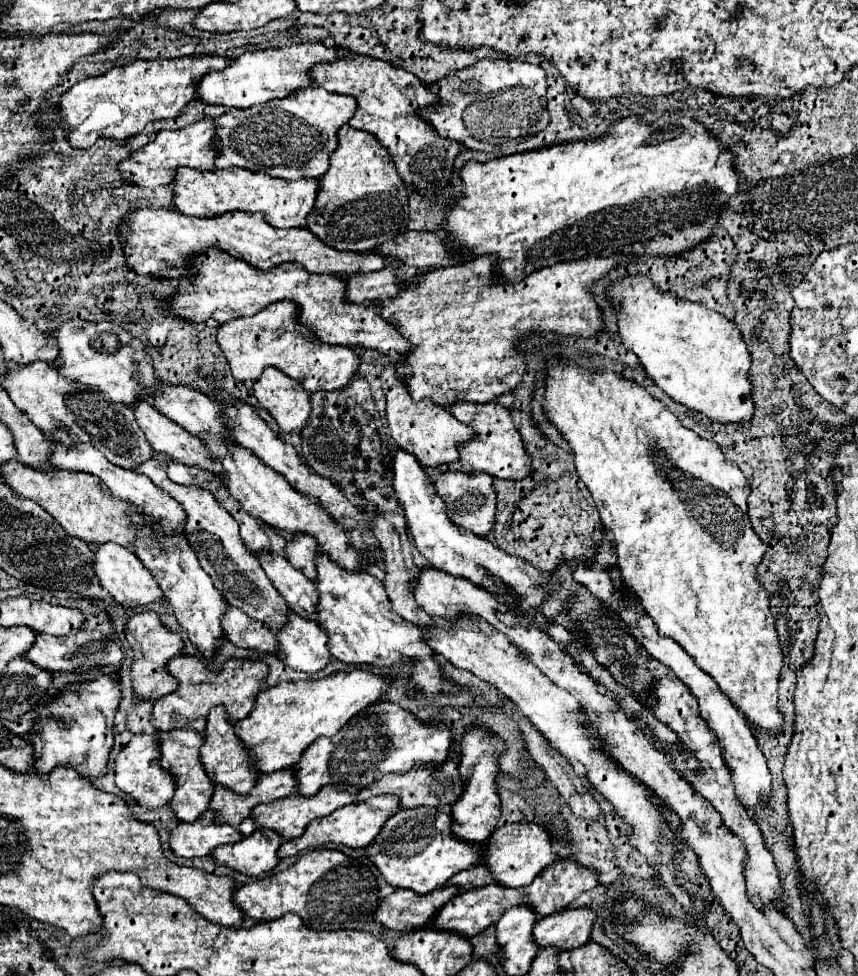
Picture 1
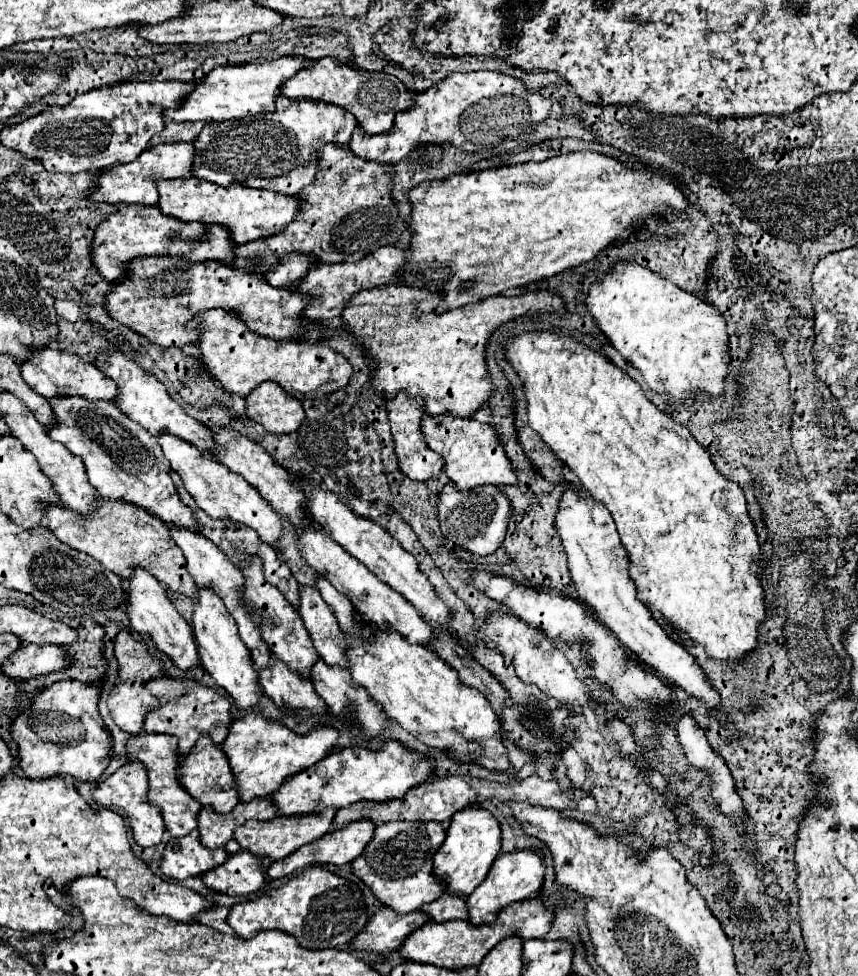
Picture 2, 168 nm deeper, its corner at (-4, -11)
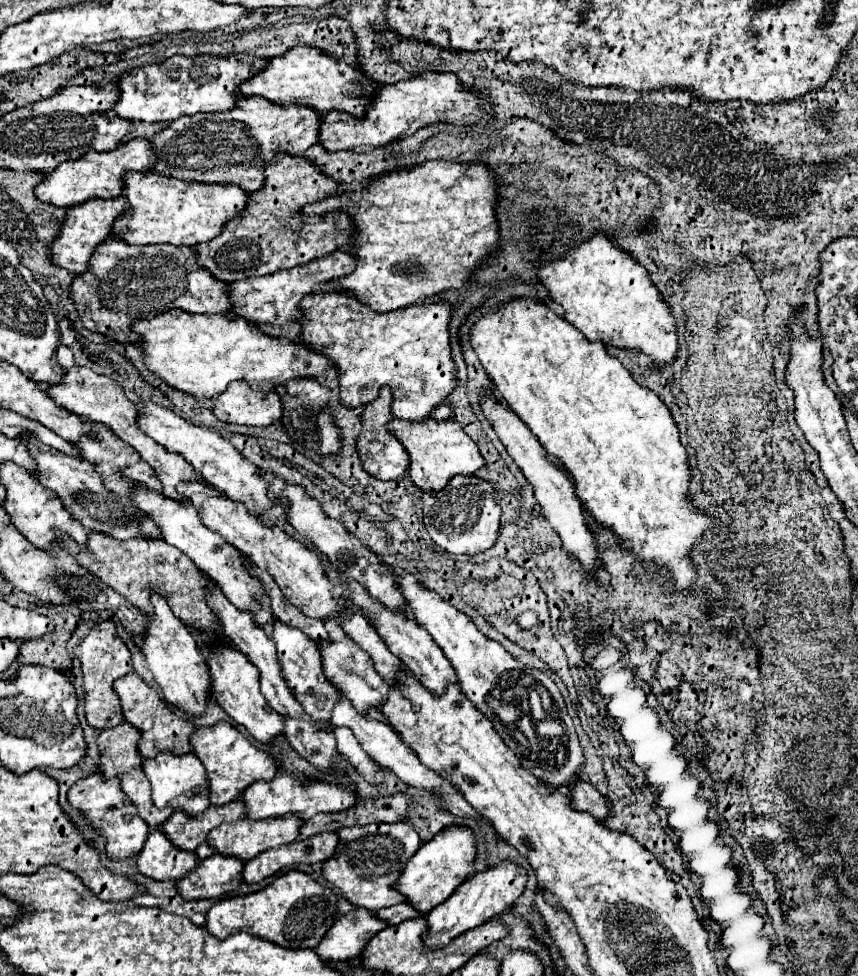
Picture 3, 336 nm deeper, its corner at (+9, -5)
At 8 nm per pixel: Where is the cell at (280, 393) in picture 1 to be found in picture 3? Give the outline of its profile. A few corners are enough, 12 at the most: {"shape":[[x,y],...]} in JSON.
{"shape":[[240,382],[214,398],[222,422],[270,426],[282,416],[276,392]]}

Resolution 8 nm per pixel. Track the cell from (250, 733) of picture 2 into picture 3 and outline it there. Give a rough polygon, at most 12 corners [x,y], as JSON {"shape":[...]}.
{"shape":[[234,726],[194,730],[212,806],[268,782],[278,766]]}

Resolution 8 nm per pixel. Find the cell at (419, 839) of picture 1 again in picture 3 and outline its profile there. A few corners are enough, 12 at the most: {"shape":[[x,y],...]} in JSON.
{"shape":[[406,822],[342,828],[322,876],[354,906],[404,902],[392,888],[420,848]]}

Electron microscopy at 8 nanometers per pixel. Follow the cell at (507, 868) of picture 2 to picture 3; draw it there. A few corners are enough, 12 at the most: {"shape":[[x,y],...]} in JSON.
{"shape":[[510,860],[474,874],[426,918],[428,948],[500,916],[524,892]]}

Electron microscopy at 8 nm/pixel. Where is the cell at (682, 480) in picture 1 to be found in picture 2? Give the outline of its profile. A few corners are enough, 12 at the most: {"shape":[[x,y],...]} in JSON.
{"shape":[[569,336],[505,356],[637,598],[719,662],[767,616],[743,488]]}

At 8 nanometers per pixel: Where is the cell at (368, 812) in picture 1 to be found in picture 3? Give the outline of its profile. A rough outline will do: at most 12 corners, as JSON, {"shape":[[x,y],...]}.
{"shape":[[336,834],[296,840],[262,852],[242,870],[246,884],[258,884],[296,864],[328,860]]}

